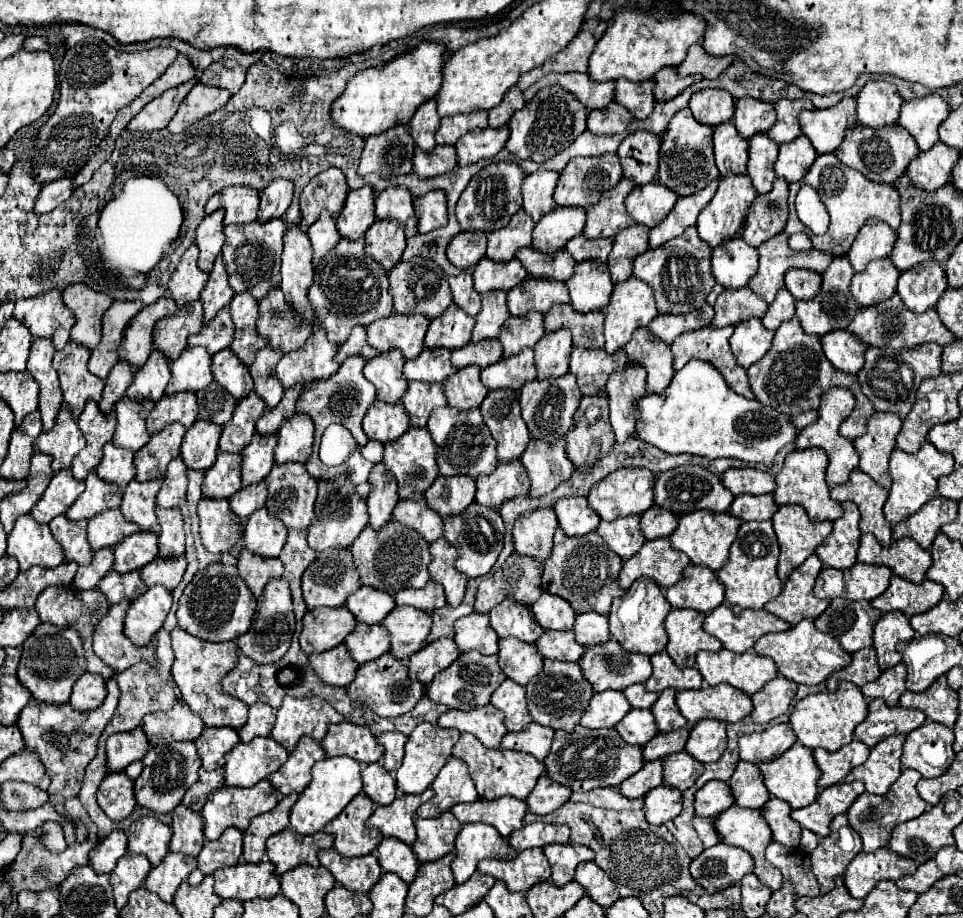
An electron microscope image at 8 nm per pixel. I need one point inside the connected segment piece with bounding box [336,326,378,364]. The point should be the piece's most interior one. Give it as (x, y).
(356, 345)

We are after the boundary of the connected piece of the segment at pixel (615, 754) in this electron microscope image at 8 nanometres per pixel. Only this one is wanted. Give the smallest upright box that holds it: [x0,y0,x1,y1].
[544,724,644,792]

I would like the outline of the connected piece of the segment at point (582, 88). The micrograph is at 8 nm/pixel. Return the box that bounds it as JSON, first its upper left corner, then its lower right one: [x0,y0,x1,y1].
[524,72,614,110]

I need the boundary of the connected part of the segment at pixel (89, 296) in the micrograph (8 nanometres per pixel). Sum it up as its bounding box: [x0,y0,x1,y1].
[62,284,112,350]

